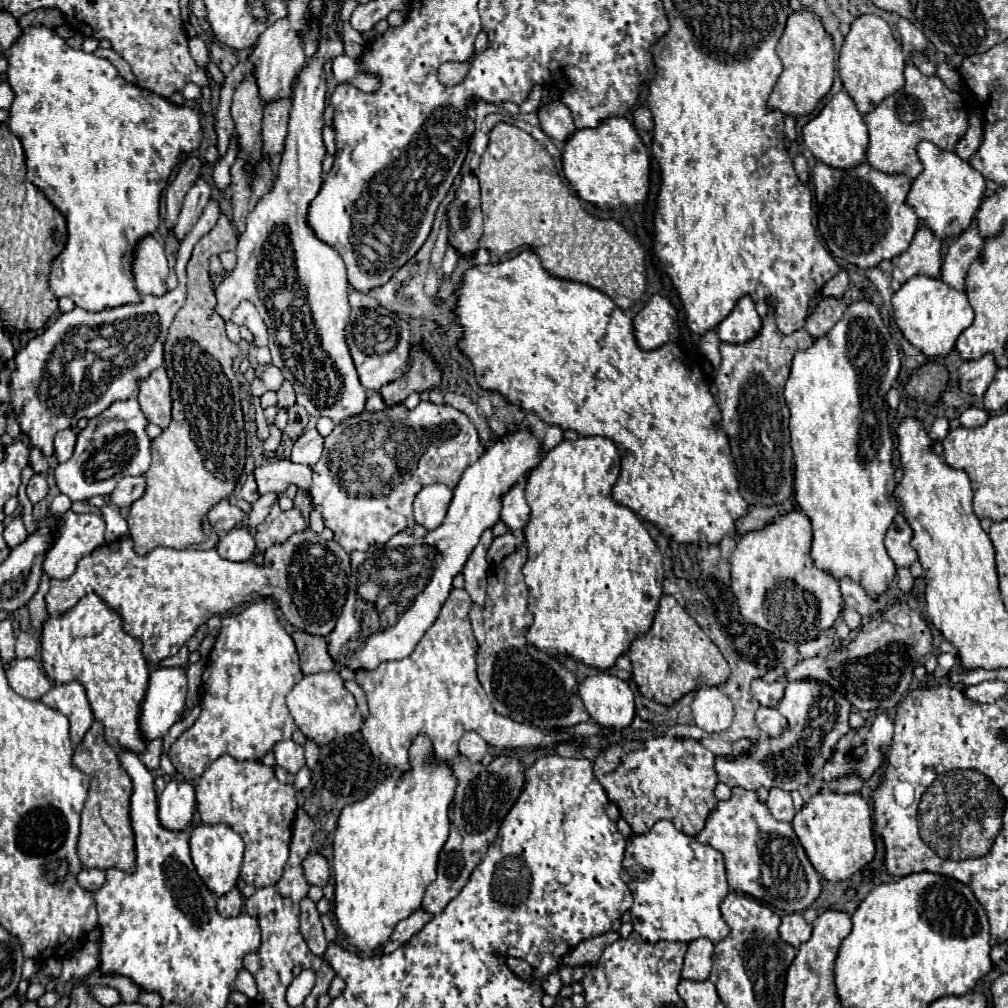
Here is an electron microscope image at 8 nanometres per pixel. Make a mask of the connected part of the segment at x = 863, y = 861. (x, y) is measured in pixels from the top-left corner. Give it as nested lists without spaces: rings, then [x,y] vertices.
[[[820,791],[810,797],[810,801],[792,819],[792,827],[804,847],[810,863],[820,877],[828,881],[850,879],[856,871],[864,869],[876,853],[872,813],[868,801],[860,793],[832,793]]]

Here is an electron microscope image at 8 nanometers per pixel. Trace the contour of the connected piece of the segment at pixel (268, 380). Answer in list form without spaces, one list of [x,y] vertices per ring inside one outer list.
[[[270,363],[270,365],[266,365],[266,367],[264,367],[264,373],[262,373],[262,381],[264,381],[266,389],[272,389],[272,391],[276,391],[276,389],[282,385],[284,377],[282,377],[280,369],[278,369],[278,367],[274,367],[274,365]]]

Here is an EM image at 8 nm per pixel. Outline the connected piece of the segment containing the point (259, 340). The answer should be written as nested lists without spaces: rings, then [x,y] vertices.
[[[250,301],[240,302],[230,320],[237,325],[248,327],[254,333],[254,345],[256,347],[262,347],[262,345],[268,343],[266,323],[264,323],[264,319],[260,317],[259,312]]]

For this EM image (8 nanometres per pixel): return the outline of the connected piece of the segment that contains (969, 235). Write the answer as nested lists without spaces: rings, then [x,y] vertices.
[[[974,219],[970,227],[950,245],[942,265],[942,281],[958,291],[964,291],[970,265],[982,259],[982,245],[984,245],[984,239],[978,235]]]

